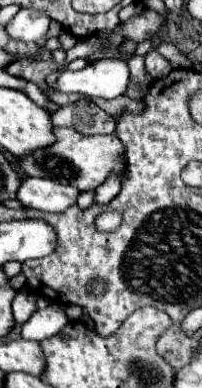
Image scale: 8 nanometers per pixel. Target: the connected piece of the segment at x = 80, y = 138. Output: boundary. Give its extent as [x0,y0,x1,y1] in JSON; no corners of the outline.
[19,129,125,191]

